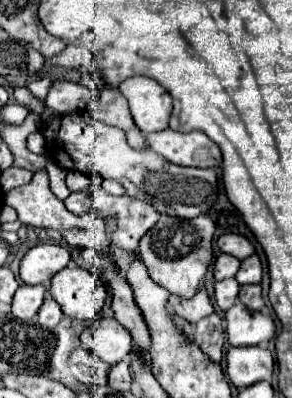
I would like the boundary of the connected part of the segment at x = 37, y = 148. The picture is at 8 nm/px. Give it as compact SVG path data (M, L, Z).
M37 130L33 134L29 134L27 138L27 148L35 154L43 154L45 152L45 140L43 140L43 134Z

